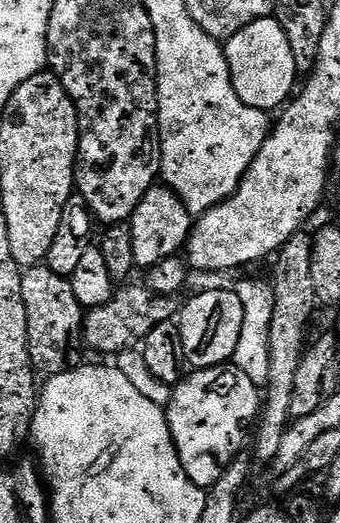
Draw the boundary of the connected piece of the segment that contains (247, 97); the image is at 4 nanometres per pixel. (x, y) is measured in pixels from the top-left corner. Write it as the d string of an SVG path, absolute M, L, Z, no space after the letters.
M270 16L253 21L229 38L224 47L232 86L245 104L273 112L273 109L280 109L290 99L291 90L299 75L295 68L291 44L288 43L287 36L276 17Z

